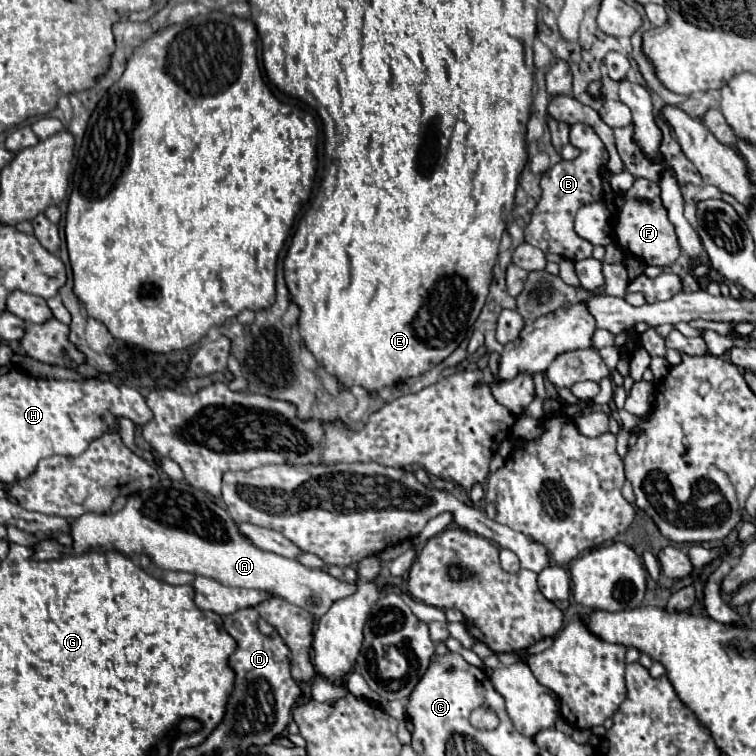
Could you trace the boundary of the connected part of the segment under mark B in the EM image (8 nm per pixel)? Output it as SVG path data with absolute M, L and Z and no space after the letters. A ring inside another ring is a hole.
M575 123L571 125L571 145L575 145L581 155L573 161L559 161L551 169L547 169L541 177L541 199L531 213L531 221L525 227L525 241L539 247L543 253L557 253L571 261L581 261L591 257L593 245L581 239L573 229L573 219L579 207L587 203L601 201L603 189L599 173L607 163L607 151L593 127Z

